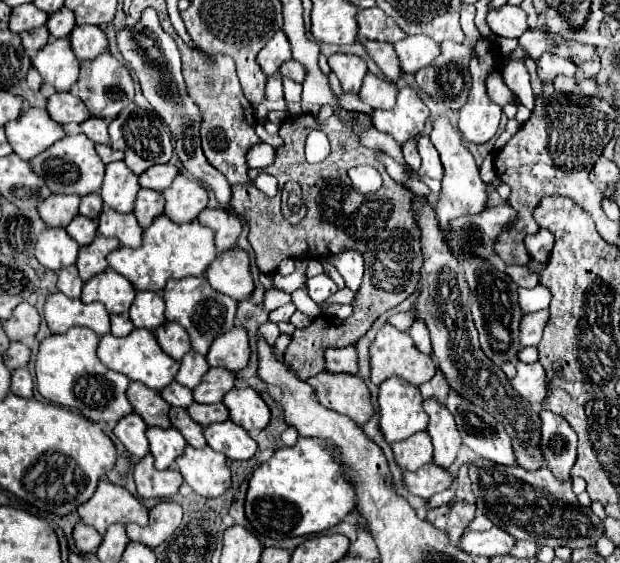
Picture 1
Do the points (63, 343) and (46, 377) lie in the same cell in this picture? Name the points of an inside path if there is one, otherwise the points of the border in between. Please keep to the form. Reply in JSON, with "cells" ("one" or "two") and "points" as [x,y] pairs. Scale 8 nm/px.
{"cells":"one","points":[[54,382]]}

